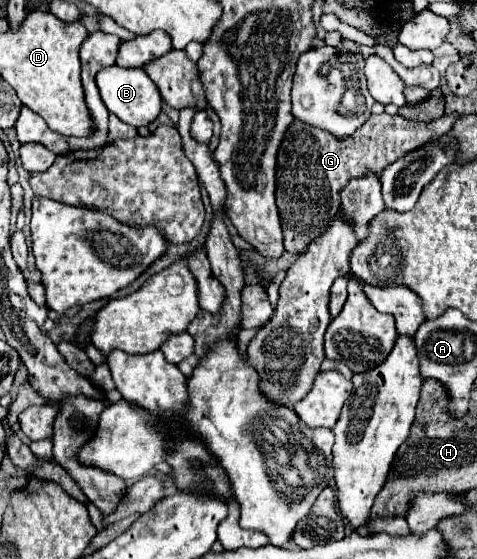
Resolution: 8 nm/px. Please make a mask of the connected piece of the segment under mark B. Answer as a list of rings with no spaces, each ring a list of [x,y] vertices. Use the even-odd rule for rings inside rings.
[[[106,66],[96,74],[96,84],[100,90],[100,96],[106,104],[106,108],[116,114],[122,122],[128,122],[130,126],[148,126],[154,122],[160,114],[160,92],[156,84],[148,78],[144,68],[122,68],[122,66]]]

